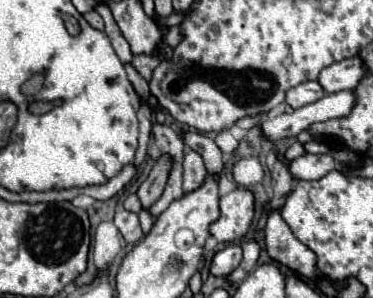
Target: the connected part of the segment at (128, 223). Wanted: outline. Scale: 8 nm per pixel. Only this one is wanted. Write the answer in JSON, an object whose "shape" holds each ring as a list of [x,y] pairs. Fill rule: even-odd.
{"shape":[[[118,210],[116,212],[116,218],[114,218],[114,224],[116,228],[120,230],[120,234],[124,236],[124,240],[128,244],[136,244],[138,240],[144,238],[144,232],[140,228],[140,222],[138,222],[138,216],[134,212],[128,212],[128,210]]]}

